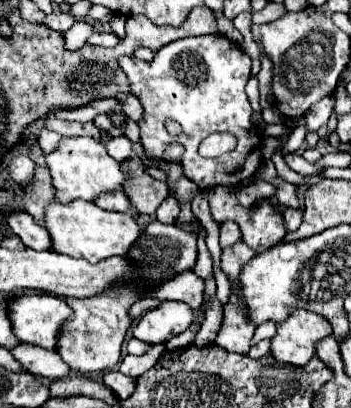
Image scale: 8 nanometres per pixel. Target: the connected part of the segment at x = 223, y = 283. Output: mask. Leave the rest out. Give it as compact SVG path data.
M222 270L214 272L214 278L216 278L216 284L218 284L218 294L216 294L216 298L218 298L220 304L224 304L224 302L228 300L228 280L224 278Z

